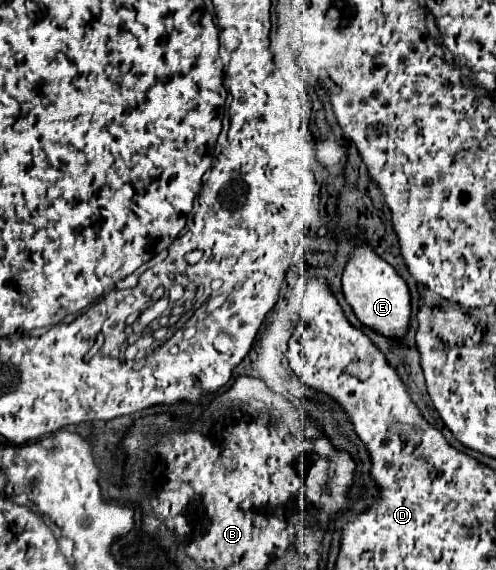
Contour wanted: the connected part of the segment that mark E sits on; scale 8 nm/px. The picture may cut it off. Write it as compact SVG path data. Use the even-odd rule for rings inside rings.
M365 242L355 244L355 252L343 274L343 296L353 308L357 320L389 340L403 340L411 320L411 296L405 280L381 260Z

